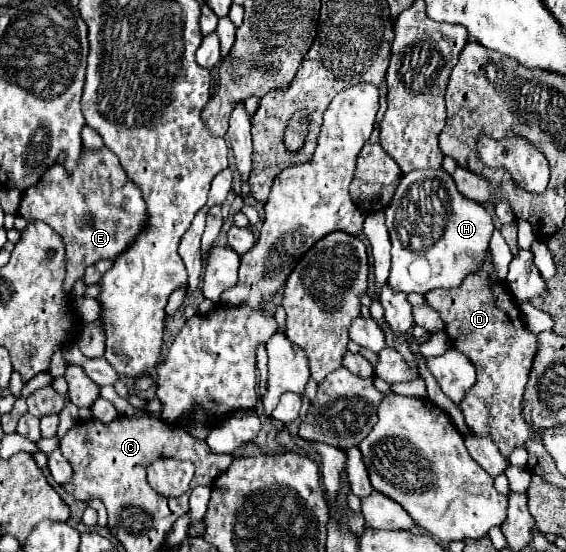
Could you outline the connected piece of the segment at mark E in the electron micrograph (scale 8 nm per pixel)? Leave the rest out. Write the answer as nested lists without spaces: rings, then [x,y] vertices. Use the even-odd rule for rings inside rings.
[[[106,147],[100,151],[84,149],[76,173],[66,173],[60,161],[52,165],[38,185],[24,191],[20,215],[28,221],[40,219],[48,223],[64,237],[68,257],[64,289],[68,295],[72,285],[84,275],[84,267],[100,259],[118,257],[140,235],[138,229],[148,225],[140,189],[126,177],[116,155]]]

